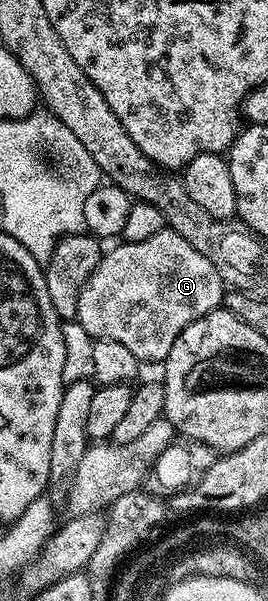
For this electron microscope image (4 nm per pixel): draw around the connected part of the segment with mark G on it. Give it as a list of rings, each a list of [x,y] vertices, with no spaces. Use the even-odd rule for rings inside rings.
[[[170,228],[157,232],[157,236],[149,236],[149,240],[136,242],[120,241],[112,250],[108,249],[103,259],[97,264],[93,276],[81,288],[81,296],[77,300],[77,321],[85,332],[98,340],[117,340],[124,348],[129,348],[133,356],[141,360],[159,358],[165,360],[173,348],[173,344],[184,337],[183,333],[195,321],[206,319],[223,306],[225,283],[221,272],[185,240],[185,236],[177,236]]]

